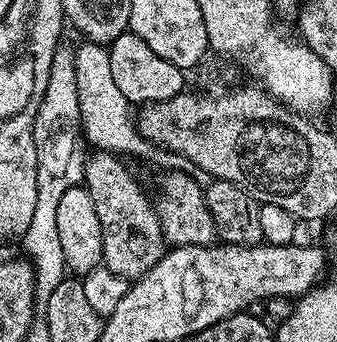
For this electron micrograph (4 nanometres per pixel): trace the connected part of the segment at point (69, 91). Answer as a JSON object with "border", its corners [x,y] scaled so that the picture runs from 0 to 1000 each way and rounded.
{"border":[[[178,126],[154,161],[154,208],[142,208],[142,254],[119,289],[119,325],[101,351],[107,418],[107,620],[95,655],[59,699],[77,725],[74,749],[95,757],[101,781],[101,874],[134,886],[142,863],[181,822],[199,819],[190,734],[178,725],[178,684],[166,664],[166,602],[190,558],[246,538],[261,427],[243,398],[237,348],[237,275],[226,266],[226,161],[217,129]]]}

